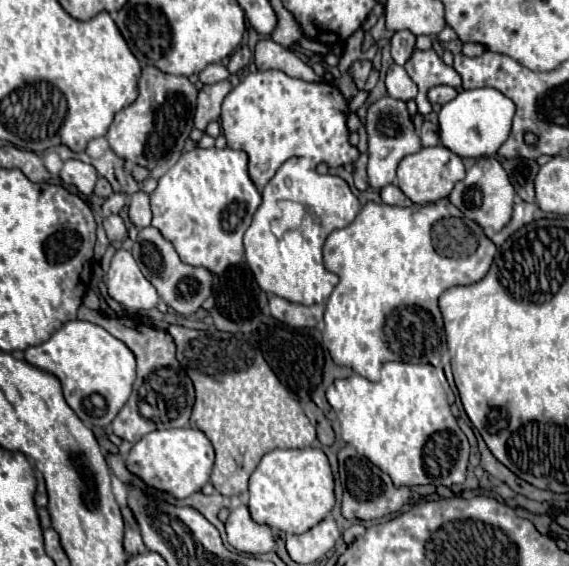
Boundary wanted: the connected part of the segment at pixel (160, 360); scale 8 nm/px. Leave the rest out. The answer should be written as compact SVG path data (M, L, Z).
M84 305L78 309L78 319L84 319L84 321L88 319L96 325L102 325L114 337L124 341L136 355L138 377L136 377L132 395L130 395L128 403L120 409L116 419L112 421L112 431L118 437L136 443L154 429L170 429L170 427L188 425L192 405L194 405L194 387L192 387L190 377L184 373L184 369L180 367L180 363L176 359L176 345L174 345L174 339L170 337L170 333L166 333L162 329L154 329L146 323L134 321L128 317L104 317L98 311L92 311Z

